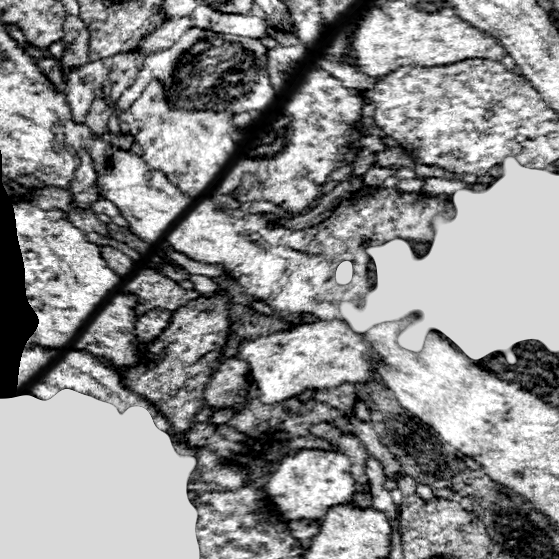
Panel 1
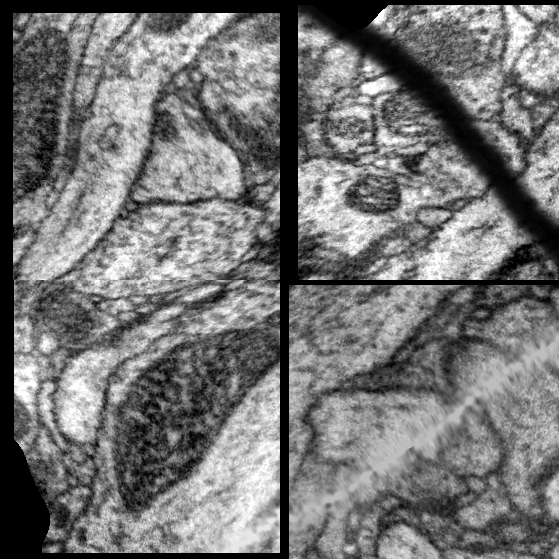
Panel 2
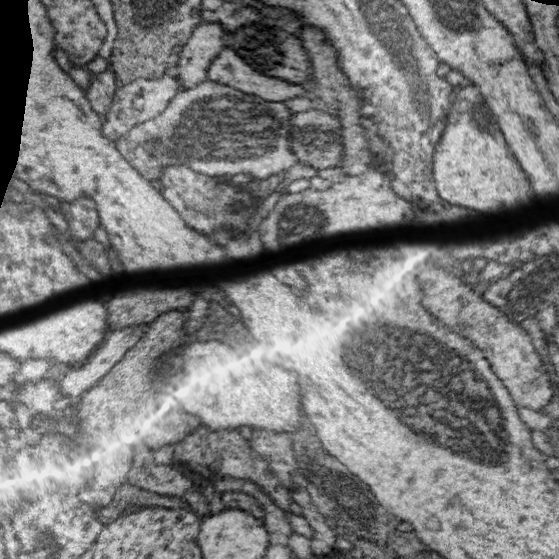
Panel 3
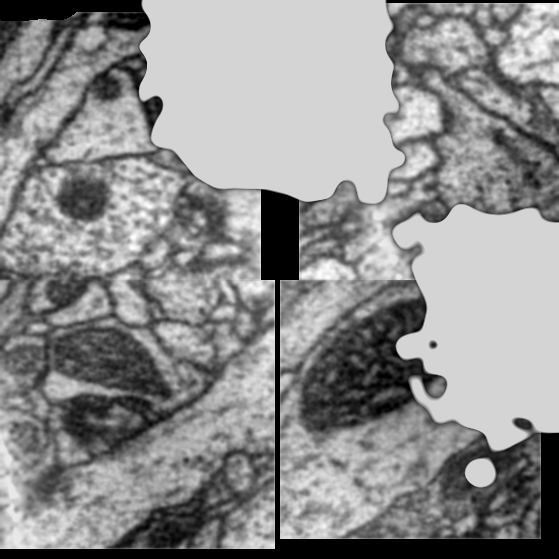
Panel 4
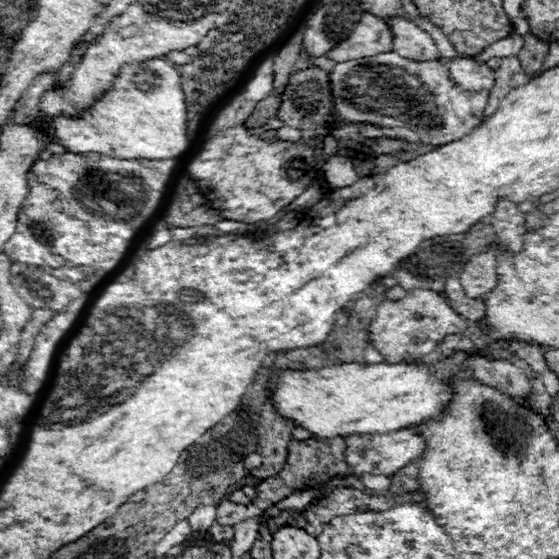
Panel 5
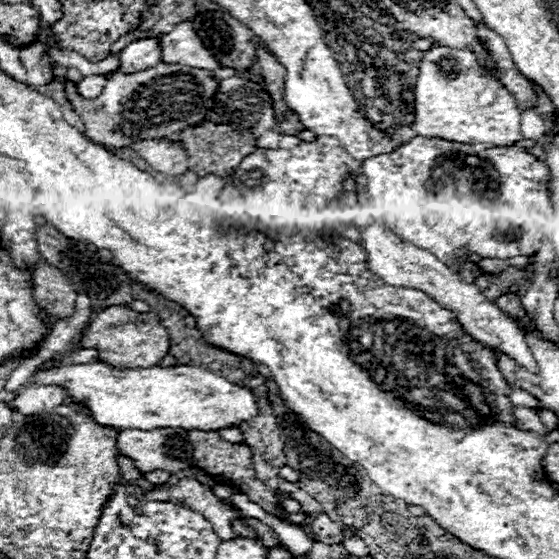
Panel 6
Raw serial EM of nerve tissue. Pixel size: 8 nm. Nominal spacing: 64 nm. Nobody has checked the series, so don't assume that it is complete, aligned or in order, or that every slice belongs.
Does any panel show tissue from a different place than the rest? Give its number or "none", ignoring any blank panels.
none

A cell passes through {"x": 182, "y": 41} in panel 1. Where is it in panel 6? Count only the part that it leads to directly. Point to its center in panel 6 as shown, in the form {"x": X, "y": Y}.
{"x": 168, "y": 99}

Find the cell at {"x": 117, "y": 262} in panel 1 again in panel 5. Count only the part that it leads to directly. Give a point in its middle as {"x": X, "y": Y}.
{"x": 480, "y": 277}

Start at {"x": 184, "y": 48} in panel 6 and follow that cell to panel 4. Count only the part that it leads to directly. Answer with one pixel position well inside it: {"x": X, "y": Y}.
{"x": 95, "y": 302}

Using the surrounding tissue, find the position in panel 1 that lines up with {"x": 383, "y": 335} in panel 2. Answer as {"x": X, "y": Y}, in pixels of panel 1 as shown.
{"x": 272, "y": 285}

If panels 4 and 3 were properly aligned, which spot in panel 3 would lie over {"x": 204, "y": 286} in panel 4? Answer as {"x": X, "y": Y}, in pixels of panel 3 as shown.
{"x": 124, "y": 43}

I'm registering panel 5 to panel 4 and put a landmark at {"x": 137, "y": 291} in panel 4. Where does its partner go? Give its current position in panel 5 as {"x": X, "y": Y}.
{"x": 416, "y": 23}

